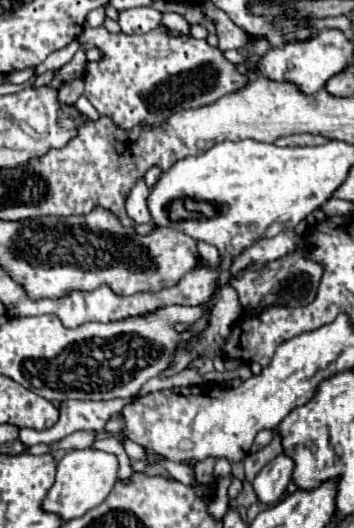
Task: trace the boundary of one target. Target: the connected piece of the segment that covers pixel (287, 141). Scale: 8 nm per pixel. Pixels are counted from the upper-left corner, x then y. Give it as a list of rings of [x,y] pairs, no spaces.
[[[289,135],[289,137],[281,137],[279,141],[275,141],[277,145],[323,145],[327,143],[329,137],[319,137],[319,135]]]

